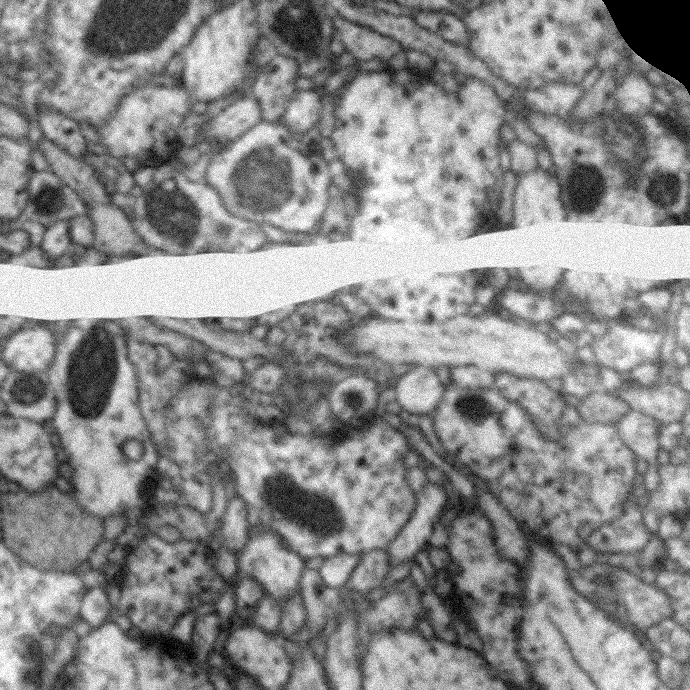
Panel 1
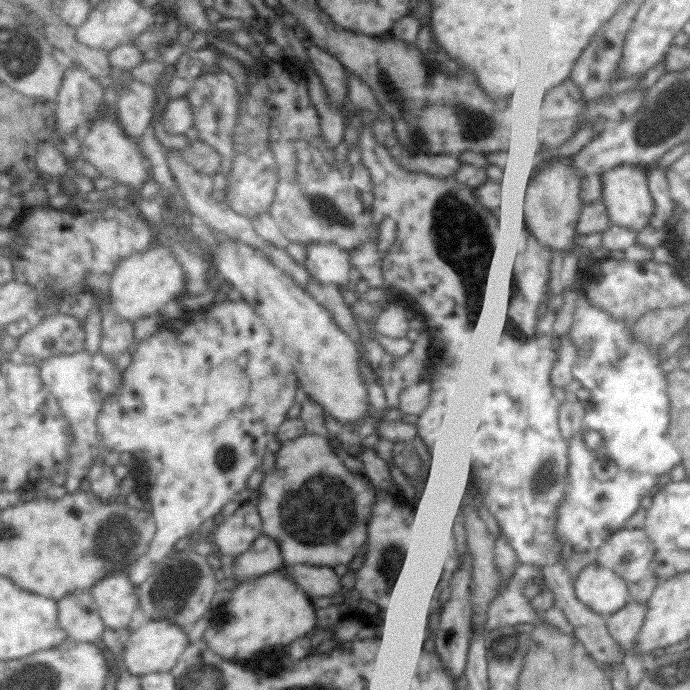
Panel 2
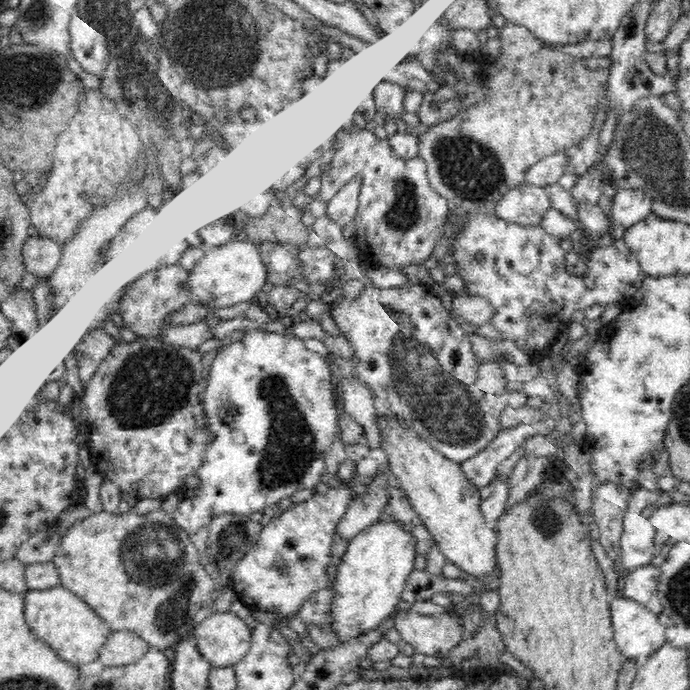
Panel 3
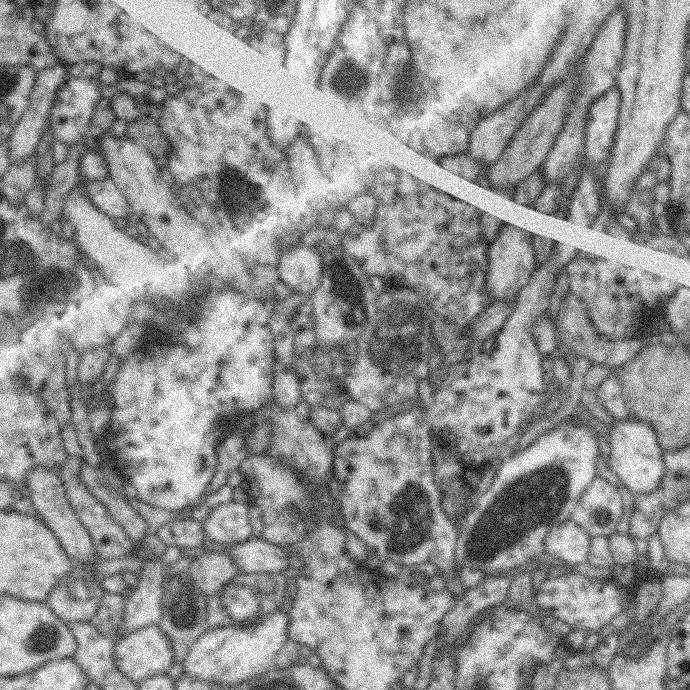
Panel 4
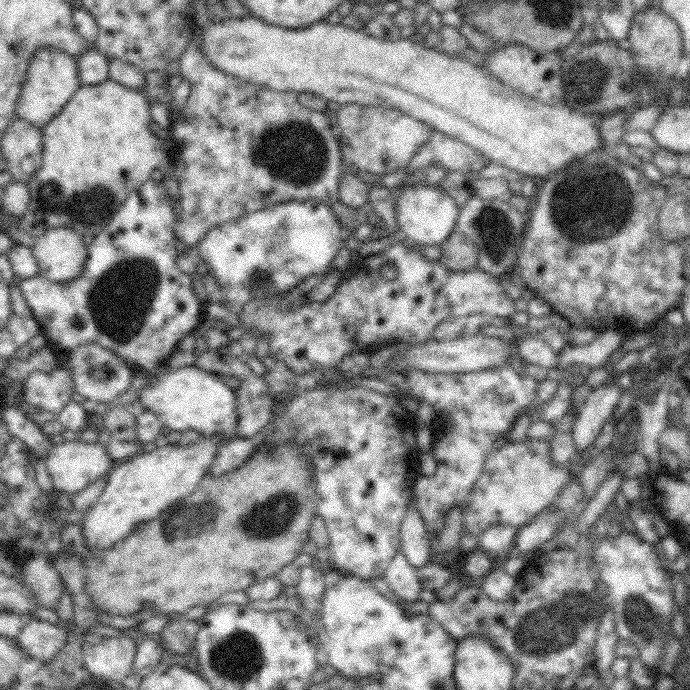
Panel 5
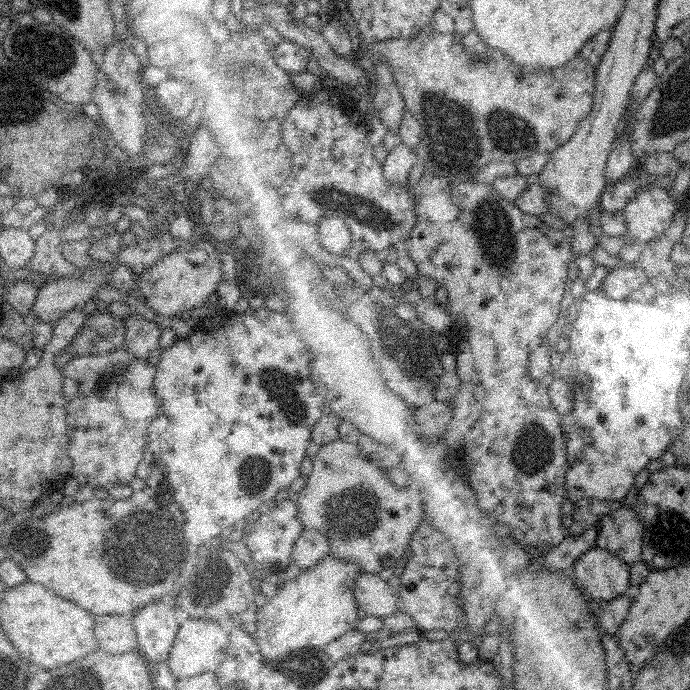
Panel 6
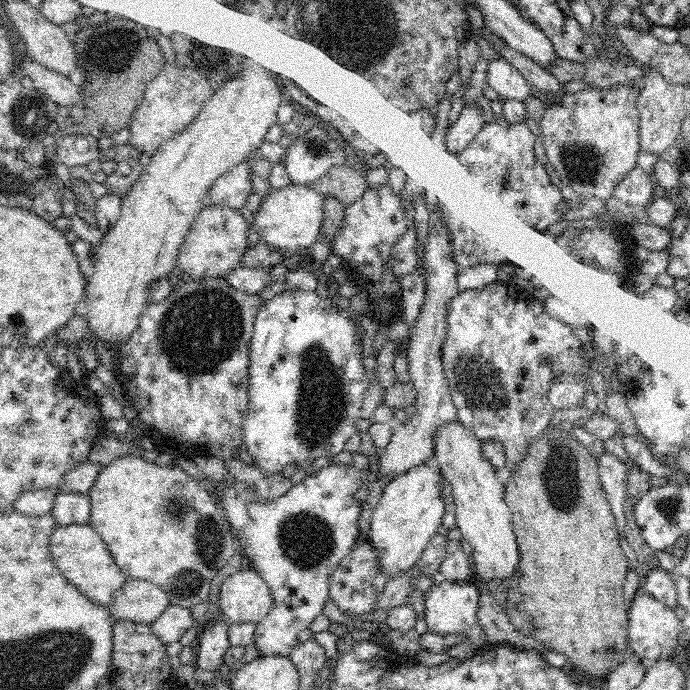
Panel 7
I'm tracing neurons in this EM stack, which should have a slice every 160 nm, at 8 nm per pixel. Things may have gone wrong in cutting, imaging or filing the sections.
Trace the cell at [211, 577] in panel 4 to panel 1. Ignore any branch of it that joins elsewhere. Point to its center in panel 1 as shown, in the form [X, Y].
[273, 87]

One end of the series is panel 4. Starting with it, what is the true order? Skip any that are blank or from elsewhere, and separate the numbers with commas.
4, 1, 2, 6, 3, 7, 5

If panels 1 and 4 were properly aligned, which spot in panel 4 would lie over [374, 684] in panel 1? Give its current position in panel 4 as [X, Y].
[533, 51]

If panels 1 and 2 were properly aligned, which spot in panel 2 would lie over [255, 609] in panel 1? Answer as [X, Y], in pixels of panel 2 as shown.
[581, 217]

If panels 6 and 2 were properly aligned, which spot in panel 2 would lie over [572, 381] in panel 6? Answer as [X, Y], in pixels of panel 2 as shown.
[592, 406]

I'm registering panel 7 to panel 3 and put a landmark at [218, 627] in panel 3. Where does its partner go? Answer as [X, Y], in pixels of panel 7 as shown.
[231, 588]

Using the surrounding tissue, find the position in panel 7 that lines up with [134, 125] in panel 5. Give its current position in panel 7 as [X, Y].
[149, 483]

